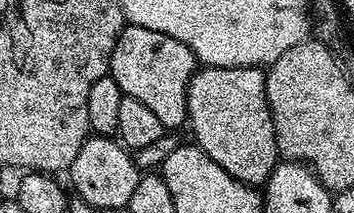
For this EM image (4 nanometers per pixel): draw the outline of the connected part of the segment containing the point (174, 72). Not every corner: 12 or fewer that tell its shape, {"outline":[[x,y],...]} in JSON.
{"outline":[[124,25],[109,76],[165,128],[187,122],[195,53]]}

